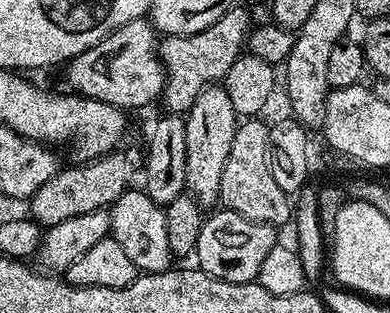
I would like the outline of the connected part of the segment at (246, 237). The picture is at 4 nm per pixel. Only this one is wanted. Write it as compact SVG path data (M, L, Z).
M226 208L211 213L204 217L203 227L197 236L193 258L199 261L196 262L198 269L205 271L210 278L220 278L223 282L256 281L269 248L277 245L276 227L250 222L245 220L245 216Z

